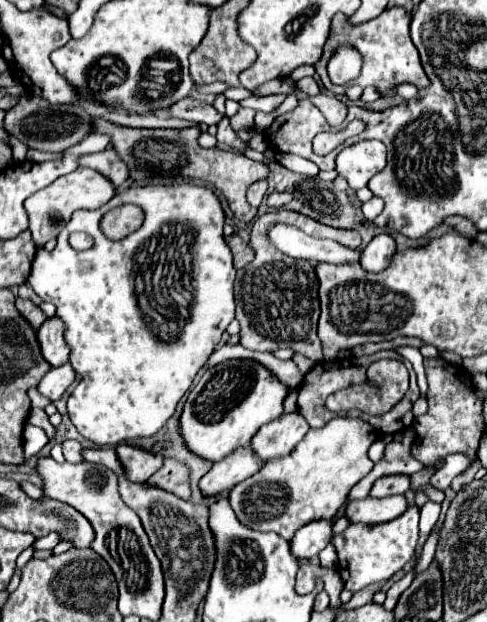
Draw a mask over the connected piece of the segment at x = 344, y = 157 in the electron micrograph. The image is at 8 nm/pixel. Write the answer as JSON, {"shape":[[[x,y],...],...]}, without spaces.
{"shape":[[[363,140],[347,146],[337,156],[335,170],[349,182],[349,188],[359,190],[385,166],[385,146],[379,140]]]}

